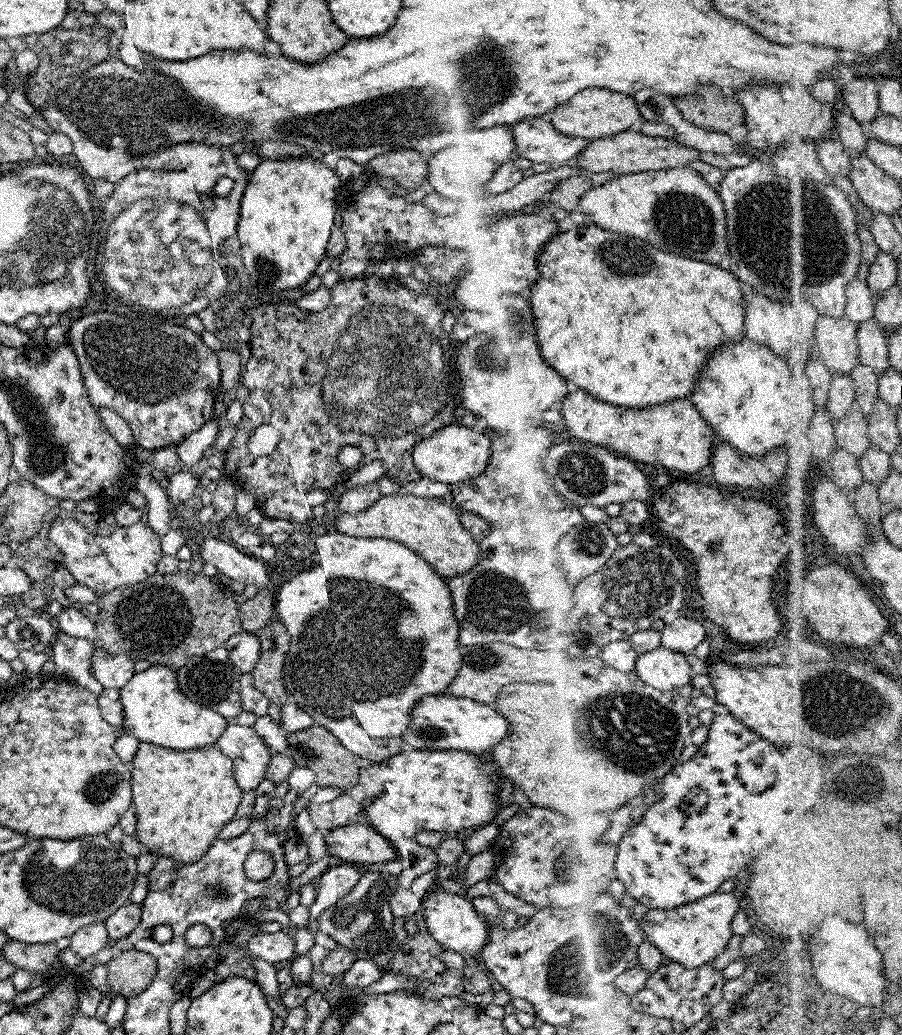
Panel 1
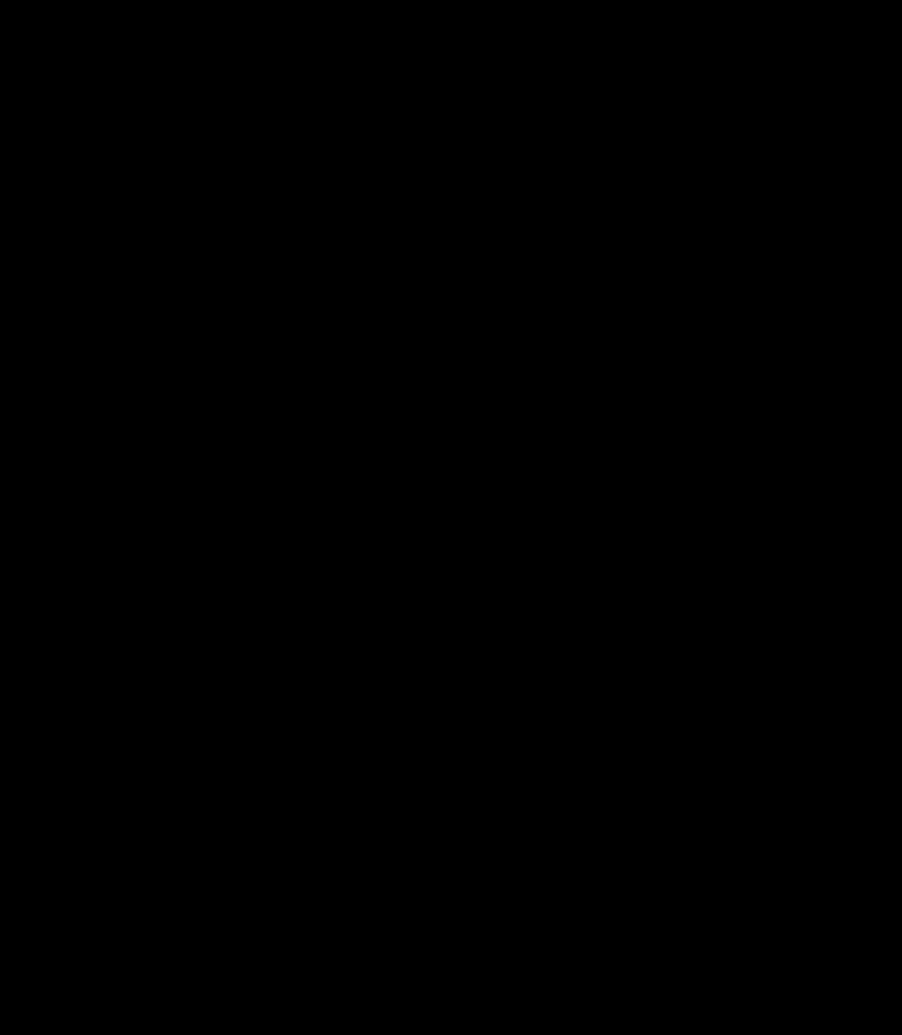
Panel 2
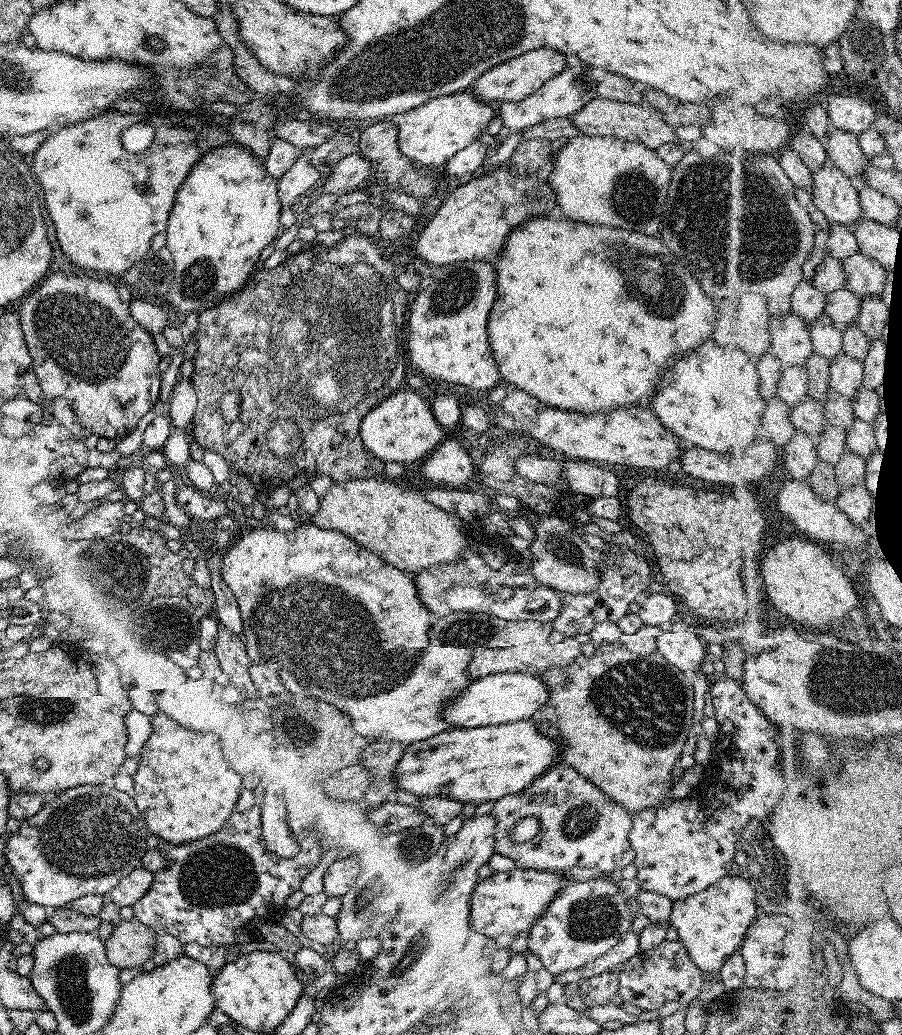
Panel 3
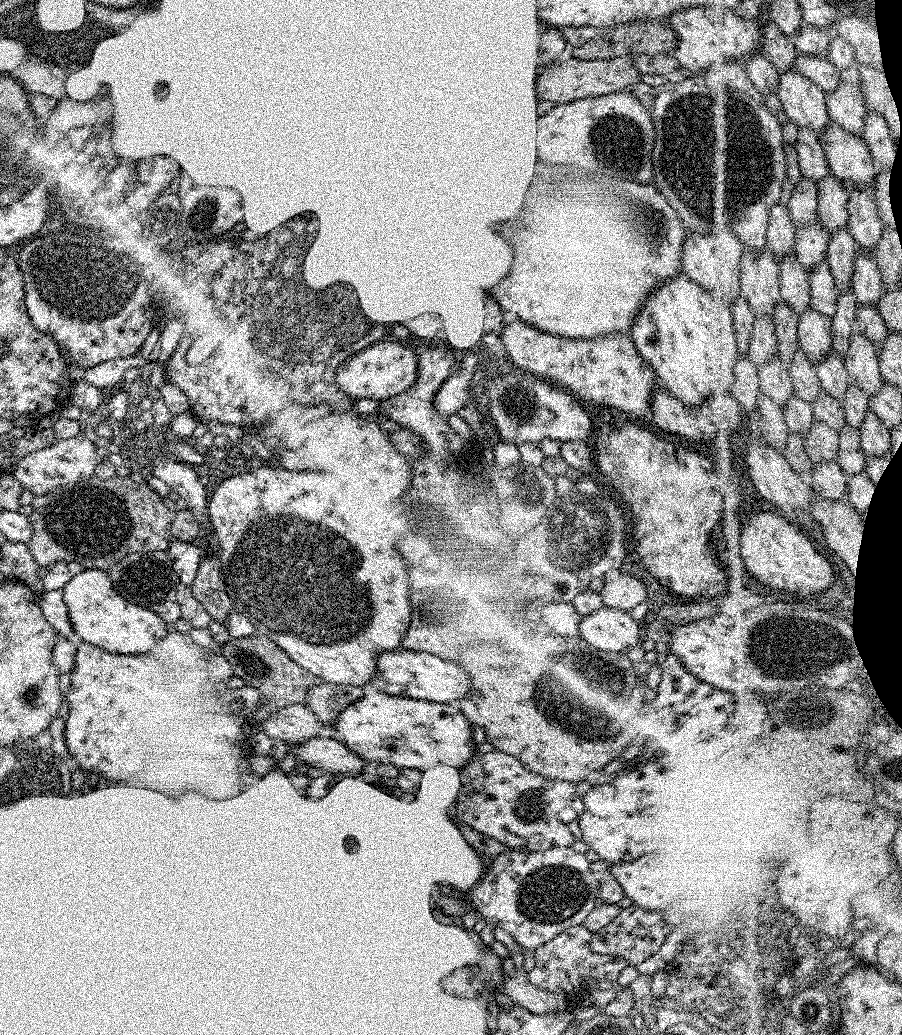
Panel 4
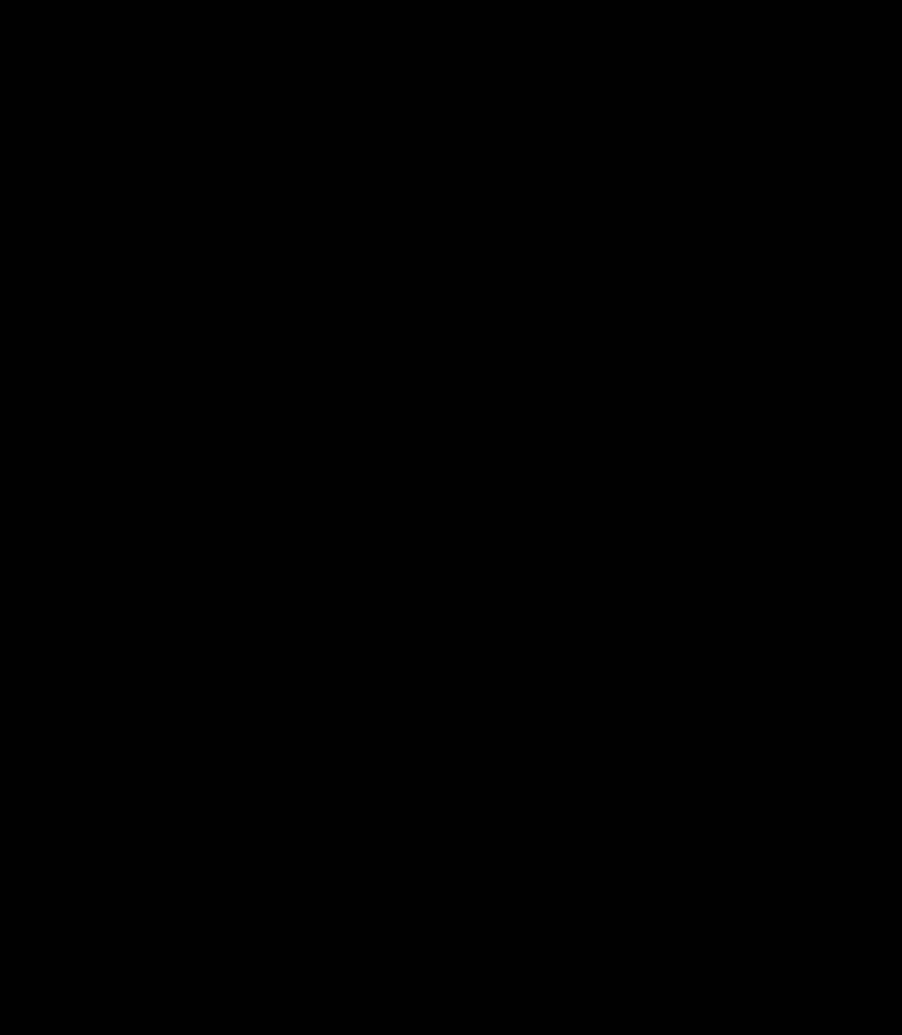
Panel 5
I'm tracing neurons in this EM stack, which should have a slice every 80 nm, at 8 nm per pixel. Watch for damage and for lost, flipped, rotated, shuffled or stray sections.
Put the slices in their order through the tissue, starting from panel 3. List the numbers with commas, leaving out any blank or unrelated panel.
3, 4, 1

